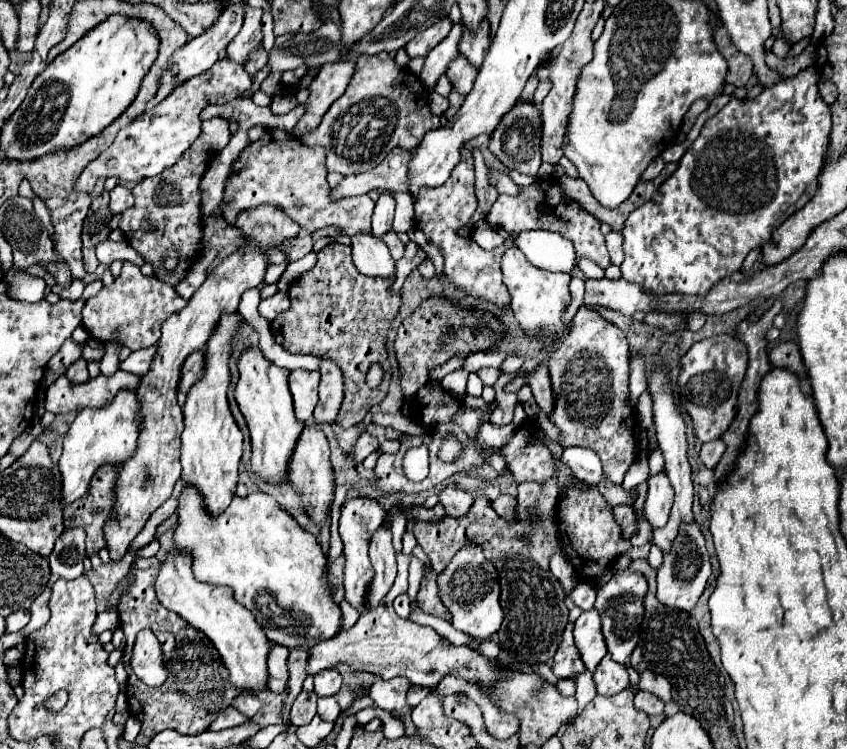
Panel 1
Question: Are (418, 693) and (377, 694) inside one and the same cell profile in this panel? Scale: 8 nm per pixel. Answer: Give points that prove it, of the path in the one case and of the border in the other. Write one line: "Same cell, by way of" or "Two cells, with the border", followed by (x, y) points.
Two cells, with the border (412, 684), (411, 687), (409, 687), (409, 690), (406, 694), (407, 705), (409, 705), (409, 707), (412, 710)

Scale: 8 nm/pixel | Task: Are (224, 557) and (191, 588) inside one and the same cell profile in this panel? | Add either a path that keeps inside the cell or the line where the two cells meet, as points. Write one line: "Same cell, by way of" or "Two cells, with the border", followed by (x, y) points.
Two cells, with the border (177, 551), (192, 557), (192, 570), (199, 581), (231, 588), (232, 592), (234, 592), (235, 601), (244, 605), (244, 608), (249, 609)

